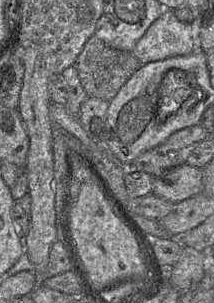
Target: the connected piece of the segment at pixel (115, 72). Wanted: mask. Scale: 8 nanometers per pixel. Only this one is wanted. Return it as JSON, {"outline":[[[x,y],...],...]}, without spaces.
{"outline":[[[95,34],[86,42],[74,64],[87,96],[96,97],[108,102],[117,95],[122,86],[141,65],[140,60],[132,52],[112,48],[106,45]]]}

